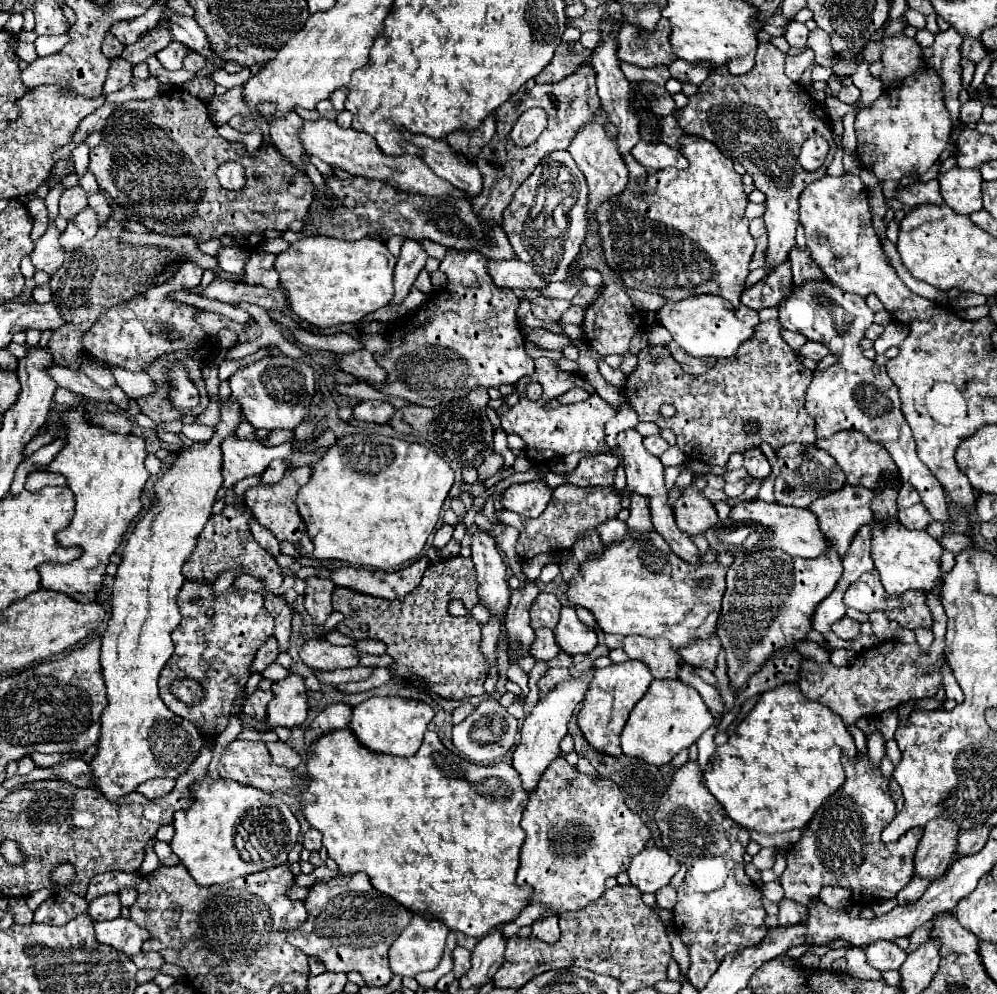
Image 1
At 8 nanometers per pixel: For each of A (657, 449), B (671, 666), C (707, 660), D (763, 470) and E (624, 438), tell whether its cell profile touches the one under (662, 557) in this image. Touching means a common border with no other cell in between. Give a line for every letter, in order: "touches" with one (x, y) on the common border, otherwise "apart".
A: apart
B: touches (654, 637)
C: touches (696, 638)
D: apart
E: touches (673, 551)

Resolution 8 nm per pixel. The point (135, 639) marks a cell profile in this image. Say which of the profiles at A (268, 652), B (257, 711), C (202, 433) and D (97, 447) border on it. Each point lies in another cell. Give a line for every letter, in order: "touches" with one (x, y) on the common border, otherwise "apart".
A: apart
B: apart
C: touches (209, 439)
D: touches (138, 517)

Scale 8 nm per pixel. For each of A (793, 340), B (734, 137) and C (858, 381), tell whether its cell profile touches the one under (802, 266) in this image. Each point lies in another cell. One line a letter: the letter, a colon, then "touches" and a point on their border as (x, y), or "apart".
A: apart
B: touches (789, 251)
C: touches (808, 280)

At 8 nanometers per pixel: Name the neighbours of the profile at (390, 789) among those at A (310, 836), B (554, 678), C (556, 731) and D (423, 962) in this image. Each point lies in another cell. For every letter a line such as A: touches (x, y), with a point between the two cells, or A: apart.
A: touches (321, 834)
B: apart
C: touches (519, 777)
D: touches (432, 919)

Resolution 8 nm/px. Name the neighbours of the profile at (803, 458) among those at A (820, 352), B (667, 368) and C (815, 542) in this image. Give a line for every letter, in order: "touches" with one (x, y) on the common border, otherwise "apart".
A: apart
B: touches (795, 442)
C: touches (791, 506)

